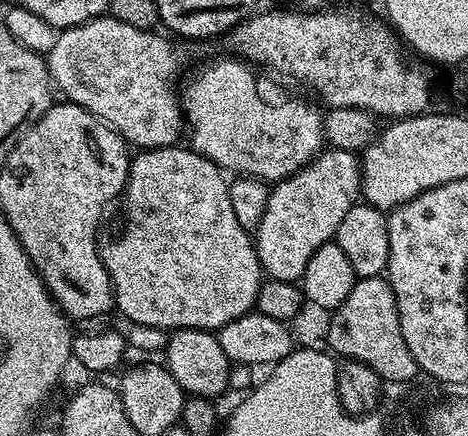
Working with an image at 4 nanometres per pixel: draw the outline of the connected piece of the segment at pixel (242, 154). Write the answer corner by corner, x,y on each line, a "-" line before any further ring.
228,57
207,63
182,90
180,87
179,101
187,123
188,145
211,159
222,171
234,170
234,175
260,178
266,184
282,182
312,162
326,145
322,111
317,111
309,102
265,102
253,75
254,67
240,57

